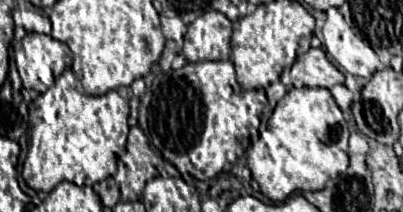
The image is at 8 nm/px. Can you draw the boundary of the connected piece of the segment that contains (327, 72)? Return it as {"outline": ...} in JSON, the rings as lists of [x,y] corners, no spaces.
{"outline":[[[310,48],[306,54],[298,56],[294,66],[281,74],[281,81],[285,86],[302,88],[332,88],[336,84],[344,84],[344,74],[326,58],[322,48]]]}

